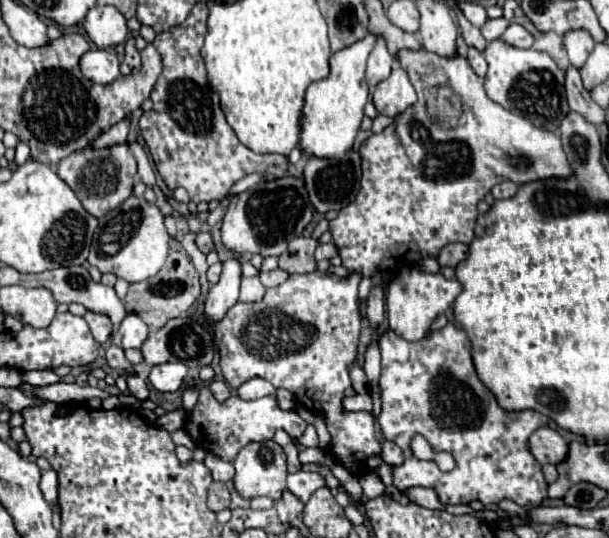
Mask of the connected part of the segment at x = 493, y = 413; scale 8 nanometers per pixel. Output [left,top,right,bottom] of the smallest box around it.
[377,323,549,509]

